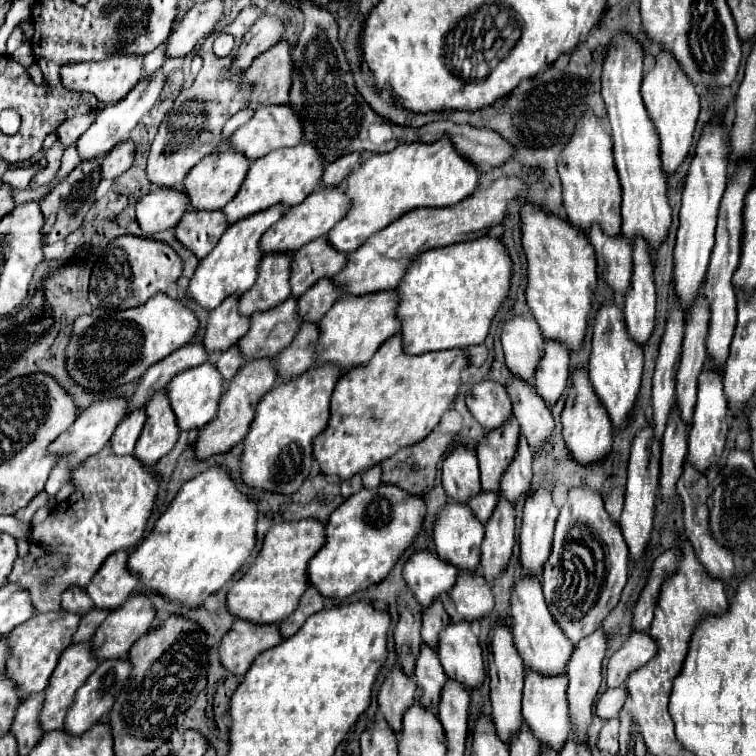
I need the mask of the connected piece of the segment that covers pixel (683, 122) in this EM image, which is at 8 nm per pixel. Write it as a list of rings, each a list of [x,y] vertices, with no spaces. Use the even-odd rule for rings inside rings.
[[[660,49],[654,59],[654,69],[648,71],[642,79],[642,99],[660,135],[660,159],[664,171],[674,173],[692,147],[694,129],[700,113],[700,97],[694,89],[694,83],[686,77],[686,73],[682,73],[682,65],[668,49]]]

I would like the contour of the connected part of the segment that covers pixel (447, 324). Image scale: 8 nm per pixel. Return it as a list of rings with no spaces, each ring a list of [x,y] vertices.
[[[492,237],[428,249],[406,269],[398,293],[396,317],[400,319],[402,349],[406,355],[426,351],[466,349],[484,343],[492,317],[508,295],[512,261],[506,247]]]

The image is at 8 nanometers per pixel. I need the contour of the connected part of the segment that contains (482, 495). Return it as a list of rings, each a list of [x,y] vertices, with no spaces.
[[[480,491],[476,497],[472,497],[468,501],[468,507],[474,511],[474,515],[478,517],[480,523],[486,523],[490,519],[490,513],[494,511],[494,505],[496,503],[498,503],[498,495],[496,493]]]

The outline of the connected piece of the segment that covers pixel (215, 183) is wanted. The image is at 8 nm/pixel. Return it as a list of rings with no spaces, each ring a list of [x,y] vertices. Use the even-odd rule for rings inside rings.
[[[224,151],[218,155],[216,153],[206,155],[198,165],[194,165],[190,169],[190,173],[186,175],[186,179],[182,183],[182,193],[186,193],[186,197],[190,199],[188,209],[194,209],[194,211],[222,209],[238,193],[242,181],[246,179],[248,167],[250,167],[250,161],[242,161],[242,157],[234,157],[234,153],[230,153],[230,151]]]

